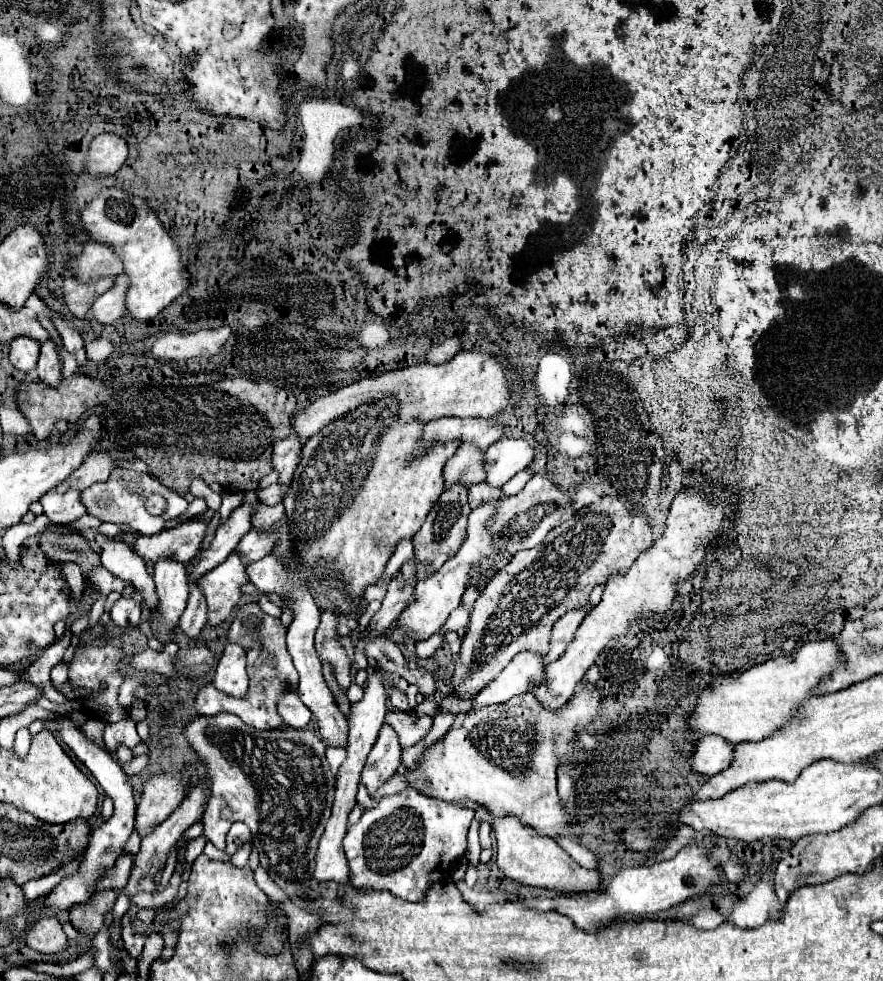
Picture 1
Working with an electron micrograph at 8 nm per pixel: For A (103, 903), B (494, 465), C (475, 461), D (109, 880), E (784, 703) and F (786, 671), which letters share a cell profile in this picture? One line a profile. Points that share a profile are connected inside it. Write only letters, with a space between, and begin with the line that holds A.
A
B
C
D
E F

